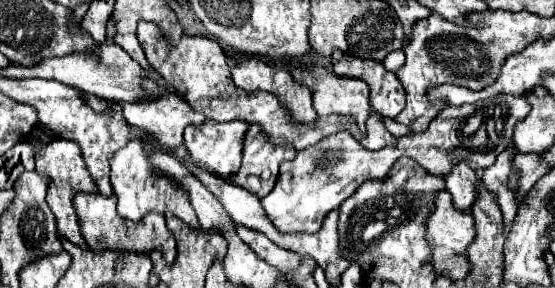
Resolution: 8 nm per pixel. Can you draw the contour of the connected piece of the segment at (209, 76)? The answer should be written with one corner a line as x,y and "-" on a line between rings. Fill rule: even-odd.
141,22
137,28
137,38
139,44
145,50
145,56
149,60
149,64
157,70
159,76
163,76
163,80
175,88
179,92
179,98
189,104
195,112
205,114
205,118
211,118
215,122
229,122
229,120
245,120
247,124
259,124
261,132
265,132
265,138
273,144
273,146
293,146
297,152
317,144
321,138
329,136
329,134
337,134
339,130
347,130
351,132
363,146
367,146
369,150
381,150
385,148
391,140
395,140
383,126
383,118
377,112
369,114
367,120
367,138
363,138
357,130
357,124
353,122
351,116
325,116
325,118
317,118
315,128
307,128
303,124
295,124
293,120
289,120
289,114
281,108
281,104
277,102
277,98
269,92
257,92
257,94
245,94
241,92
233,80
231,80
231,70
227,64
227,56
223,54
221,46
209,38
191,38
191,36
183,36
181,42
173,48
165,42
165,38
161,36
159,28
155,24
149,22

